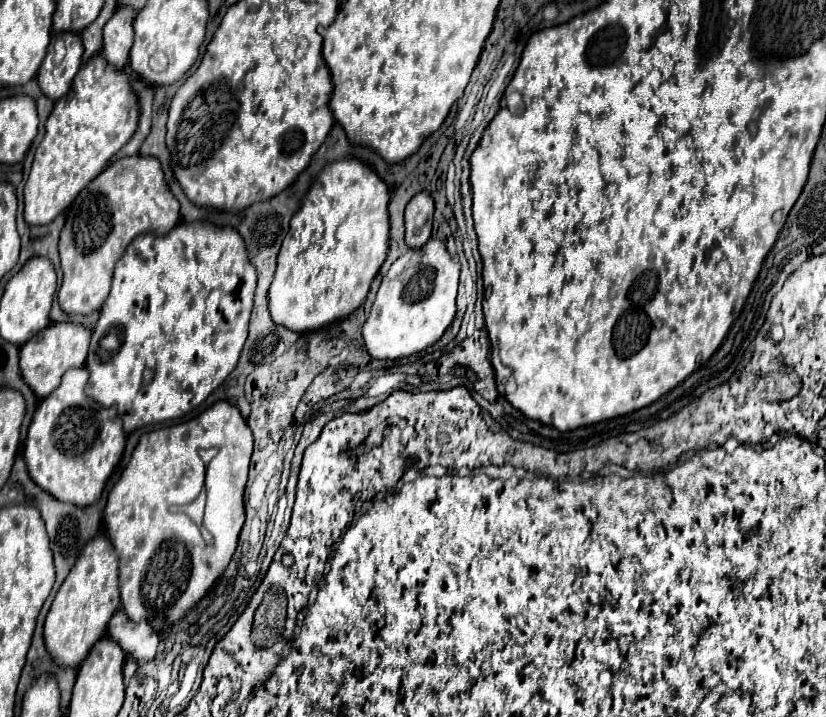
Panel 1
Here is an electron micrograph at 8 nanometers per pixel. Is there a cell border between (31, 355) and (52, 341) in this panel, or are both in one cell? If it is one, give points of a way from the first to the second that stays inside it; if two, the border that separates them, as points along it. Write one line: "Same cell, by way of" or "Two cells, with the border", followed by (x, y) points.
Same cell, by way of (45, 356)

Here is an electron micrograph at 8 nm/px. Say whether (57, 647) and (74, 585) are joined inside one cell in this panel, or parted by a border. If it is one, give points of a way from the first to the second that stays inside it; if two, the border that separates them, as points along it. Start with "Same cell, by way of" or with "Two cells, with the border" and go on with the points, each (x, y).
Same cell, by way of (69, 615)

